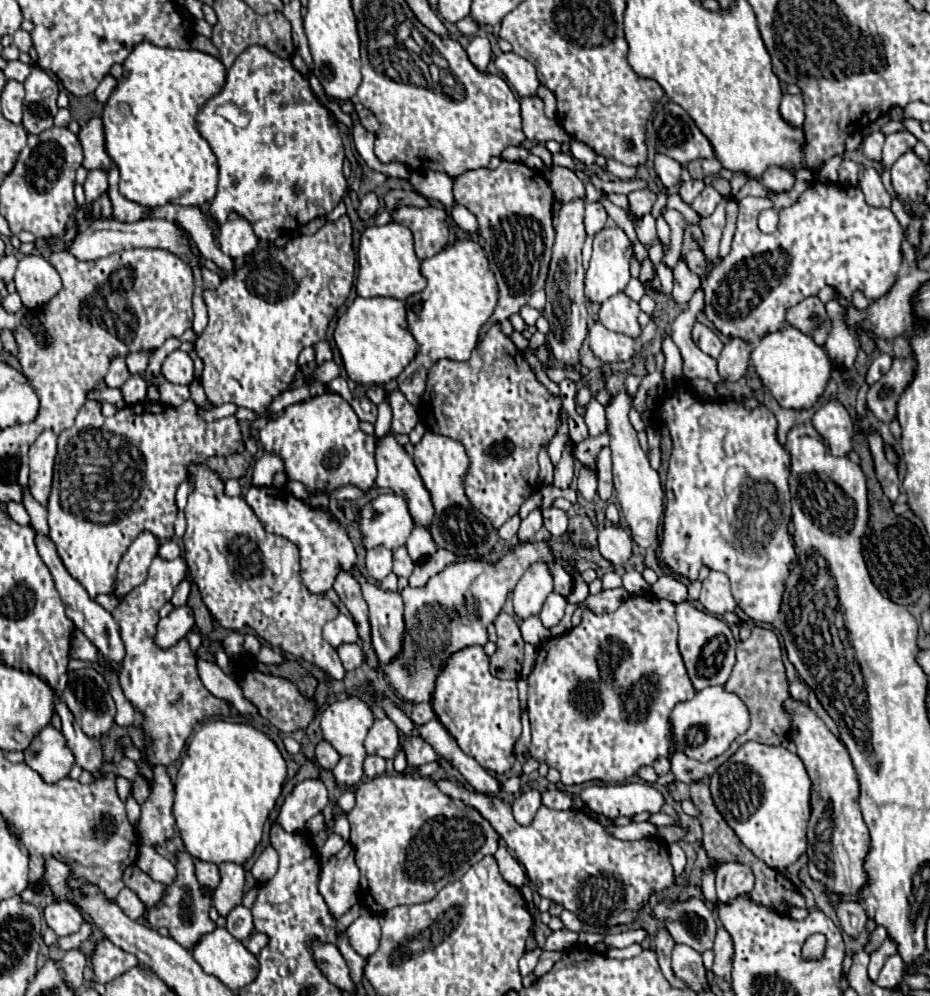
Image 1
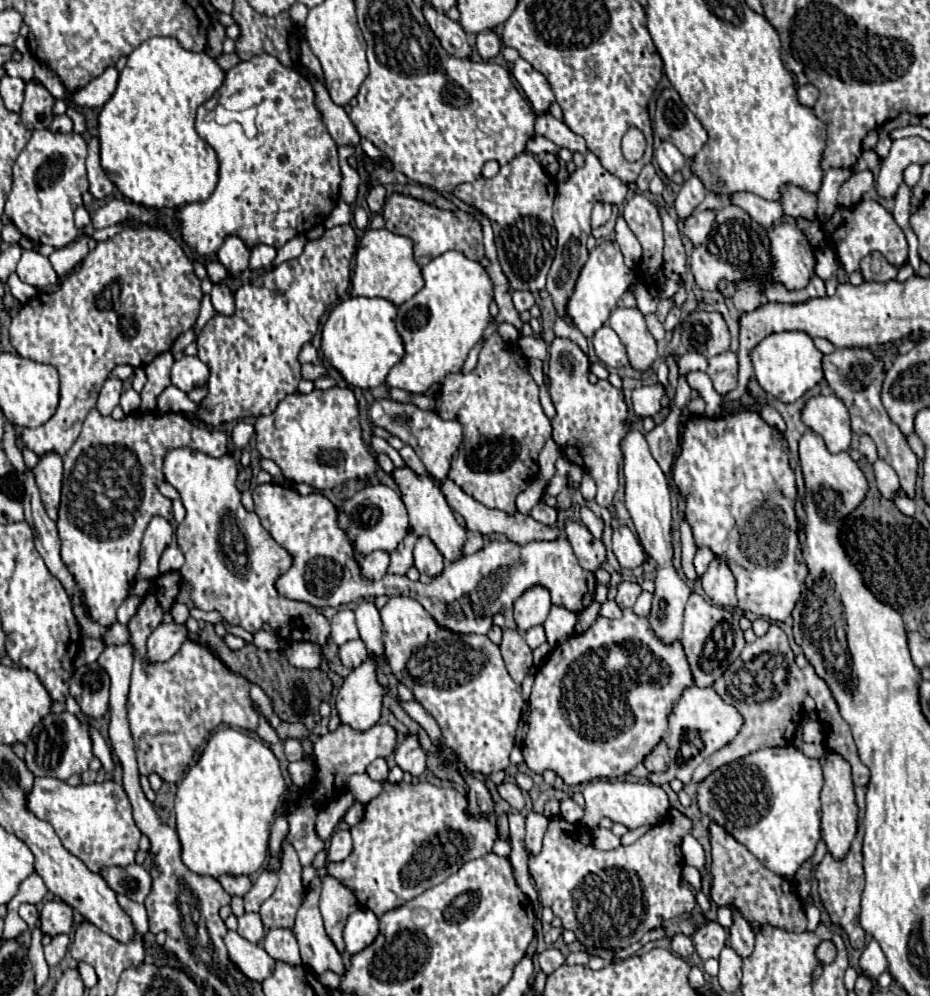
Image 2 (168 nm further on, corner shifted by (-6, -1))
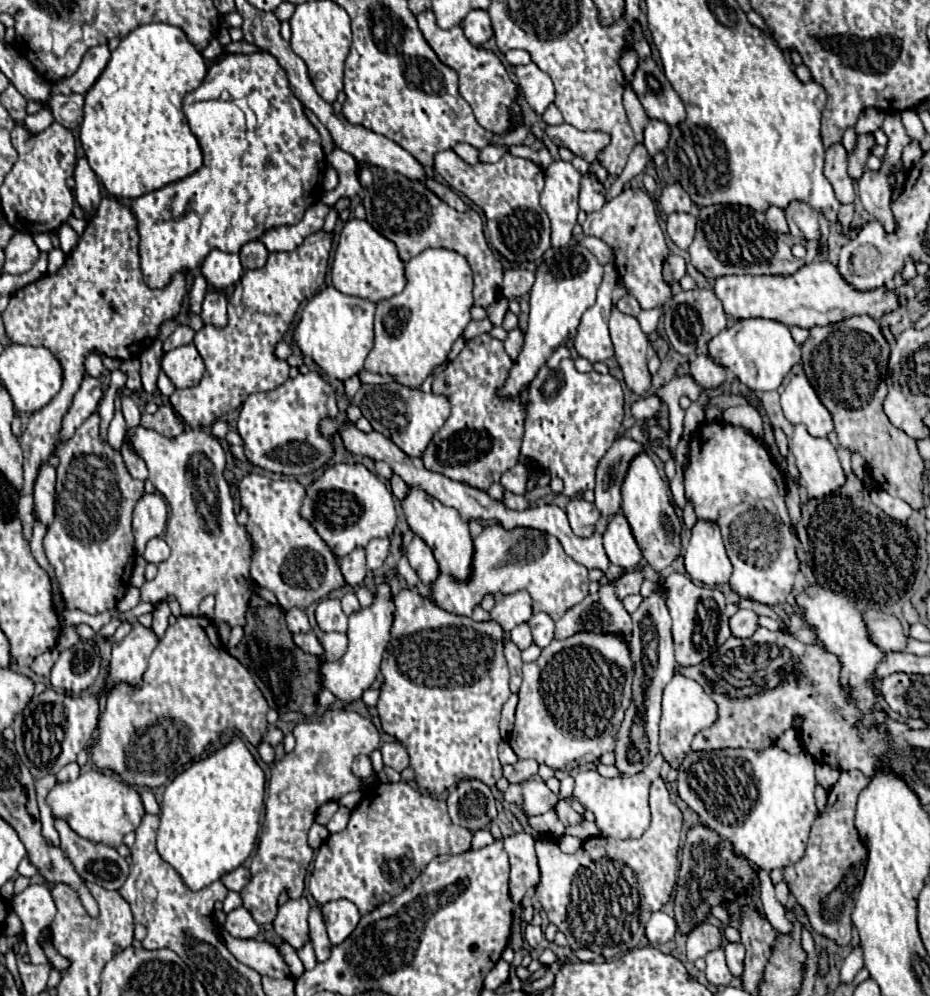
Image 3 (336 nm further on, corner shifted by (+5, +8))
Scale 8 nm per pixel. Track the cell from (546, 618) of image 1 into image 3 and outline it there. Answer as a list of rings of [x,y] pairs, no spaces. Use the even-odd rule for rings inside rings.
[[[538,612],[538,614],[534,614],[528,620],[528,624],[532,628],[534,644],[540,646],[540,648],[546,648],[552,642],[552,638],[554,638],[554,620],[548,614]]]

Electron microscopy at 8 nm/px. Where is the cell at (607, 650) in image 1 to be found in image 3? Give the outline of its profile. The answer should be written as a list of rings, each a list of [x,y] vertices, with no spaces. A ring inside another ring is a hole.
[[[578,632],[566,640],[552,640],[548,648],[542,650],[540,658],[536,662],[524,664],[524,680],[518,692],[518,706],[516,706],[516,722],[514,722],[514,730],[510,734],[510,746],[516,752],[518,758],[534,758],[540,764],[546,764],[554,770],[564,770],[568,762],[574,762],[578,758],[586,760],[586,762],[596,762],[600,760],[602,754],[612,752],[614,750],[614,738],[616,732],[620,728],[620,722],[624,718],[624,710],[630,704],[632,698],[632,660],[630,660],[630,646],[624,642],[622,636],[614,636],[614,634],[594,634],[594,632]]]

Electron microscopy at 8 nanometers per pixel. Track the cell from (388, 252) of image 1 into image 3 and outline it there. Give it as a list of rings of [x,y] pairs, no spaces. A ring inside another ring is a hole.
[[[350,218],[340,232],[336,254],[332,260],[332,284],[342,294],[380,302],[404,290],[404,262],[400,260],[396,246],[380,236],[366,220]]]

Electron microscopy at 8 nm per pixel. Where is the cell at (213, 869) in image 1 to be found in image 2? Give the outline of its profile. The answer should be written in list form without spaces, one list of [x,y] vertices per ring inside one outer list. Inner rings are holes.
[[[225,875],[225,877],[219,877],[219,883],[229,895],[239,895],[239,897],[243,897],[251,889],[251,881],[245,875],[237,875],[237,877]]]

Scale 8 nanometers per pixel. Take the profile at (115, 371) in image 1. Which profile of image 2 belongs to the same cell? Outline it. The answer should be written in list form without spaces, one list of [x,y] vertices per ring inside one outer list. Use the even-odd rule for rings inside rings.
[[[109,377],[103,383],[99,399],[97,399],[97,409],[101,411],[101,415],[111,415],[115,405],[119,405],[121,391],[123,391],[123,381],[117,379],[117,377]]]

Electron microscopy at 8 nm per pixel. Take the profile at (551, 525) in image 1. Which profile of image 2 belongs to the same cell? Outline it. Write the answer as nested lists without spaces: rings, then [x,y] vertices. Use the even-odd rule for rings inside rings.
[[[545,503],[535,505],[533,511],[531,511],[531,517],[533,517],[535,521],[543,523],[543,525],[549,525],[549,527],[555,527],[557,521],[559,521],[559,513],[557,513],[557,509],[553,509],[553,507],[545,505]]]

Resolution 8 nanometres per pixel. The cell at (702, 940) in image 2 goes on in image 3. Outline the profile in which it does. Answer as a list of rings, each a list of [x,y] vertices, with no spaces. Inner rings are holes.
[[[708,922],[694,928],[694,932],[686,938],[686,958],[690,962],[704,958],[714,948],[722,948],[722,932]]]

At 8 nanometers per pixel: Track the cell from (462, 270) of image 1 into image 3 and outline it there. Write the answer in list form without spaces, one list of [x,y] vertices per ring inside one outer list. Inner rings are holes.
[[[428,248],[406,262],[404,268],[406,286],[400,294],[376,304],[374,316],[374,348],[370,350],[364,368],[372,374],[392,376],[396,382],[420,388],[420,384],[434,372],[436,366],[444,364],[452,344],[462,336],[468,326],[472,308],[472,270],[464,256],[446,248]]]

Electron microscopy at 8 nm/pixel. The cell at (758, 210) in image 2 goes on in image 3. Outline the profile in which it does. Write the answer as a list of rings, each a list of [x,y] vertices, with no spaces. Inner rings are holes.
[[[770,208],[768,212],[766,212],[766,218],[768,218],[768,224],[770,224],[770,228],[774,230],[774,232],[778,232],[778,234],[788,234],[790,230],[788,230],[788,224],[786,224],[786,218],[784,218],[784,212],[780,210],[780,208]]]

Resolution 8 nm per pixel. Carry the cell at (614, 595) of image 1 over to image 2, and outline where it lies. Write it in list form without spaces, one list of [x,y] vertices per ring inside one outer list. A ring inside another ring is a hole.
[[[625,581],[621,583],[621,589],[617,591],[617,597],[615,597],[615,603],[621,607],[621,609],[627,609],[627,607],[633,607],[635,605],[635,599],[639,597],[641,593],[641,587],[637,583],[631,583],[631,581]]]

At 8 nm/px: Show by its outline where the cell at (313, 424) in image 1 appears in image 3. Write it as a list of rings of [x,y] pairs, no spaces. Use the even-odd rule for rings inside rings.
[[[298,374],[272,392],[258,392],[250,396],[238,416],[238,434],[244,440],[244,454],[252,466],[274,474],[300,476],[324,466],[332,454],[332,440],[324,438],[318,422],[324,416],[336,416],[336,392],[320,374]]]

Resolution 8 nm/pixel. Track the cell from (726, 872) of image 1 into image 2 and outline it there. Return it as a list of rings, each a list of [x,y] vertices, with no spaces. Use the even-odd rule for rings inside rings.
[[[731,903],[729,905],[731,909],[731,915],[733,915],[733,925],[729,927],[729,945],[741,955],[741,957],[747,957],[751,951],[753,951],[753,939],[755,939],[755,933],[751,929],[751,925],[745,921],[745,917],[741,915],[741,911]]]

